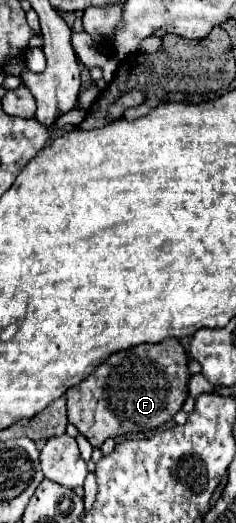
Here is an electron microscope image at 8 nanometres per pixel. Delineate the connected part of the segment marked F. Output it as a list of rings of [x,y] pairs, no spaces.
[[[176,338],[112,354],[92,376],[68,388],[68,422],[74,424],[94,448],[100,448],[106,438],[158,428],[170,420],[188,398],[186,382],[190,372],[186,364],[186,352]]]

